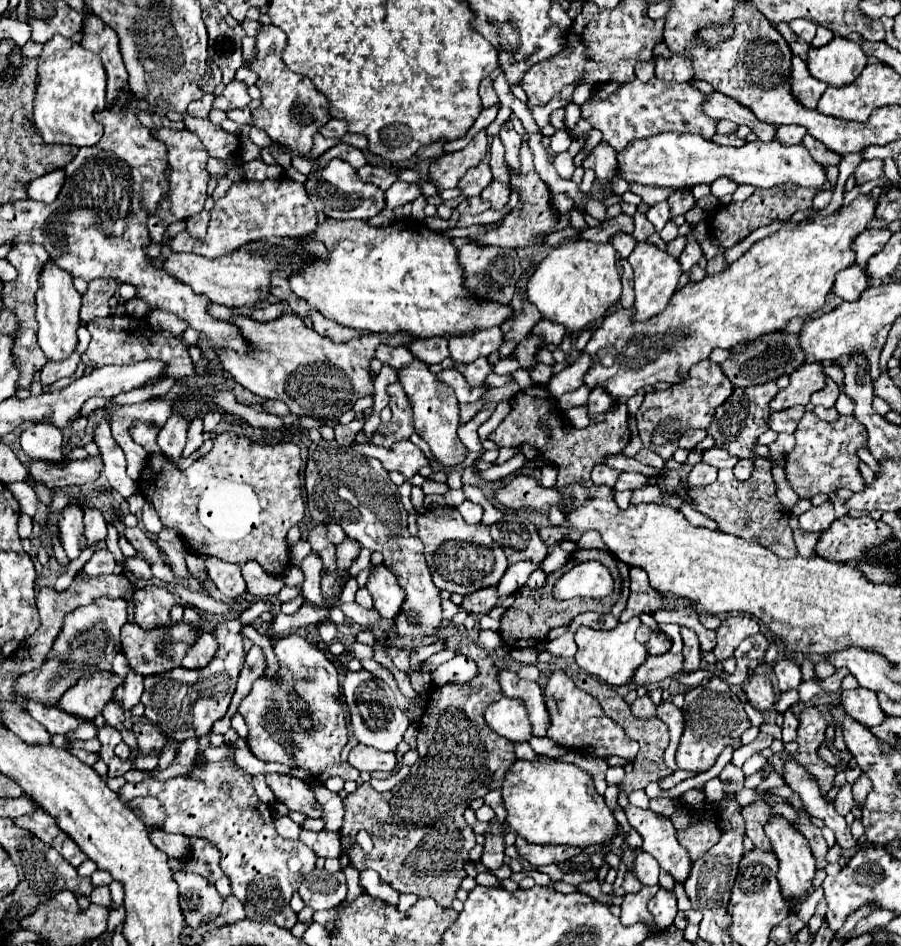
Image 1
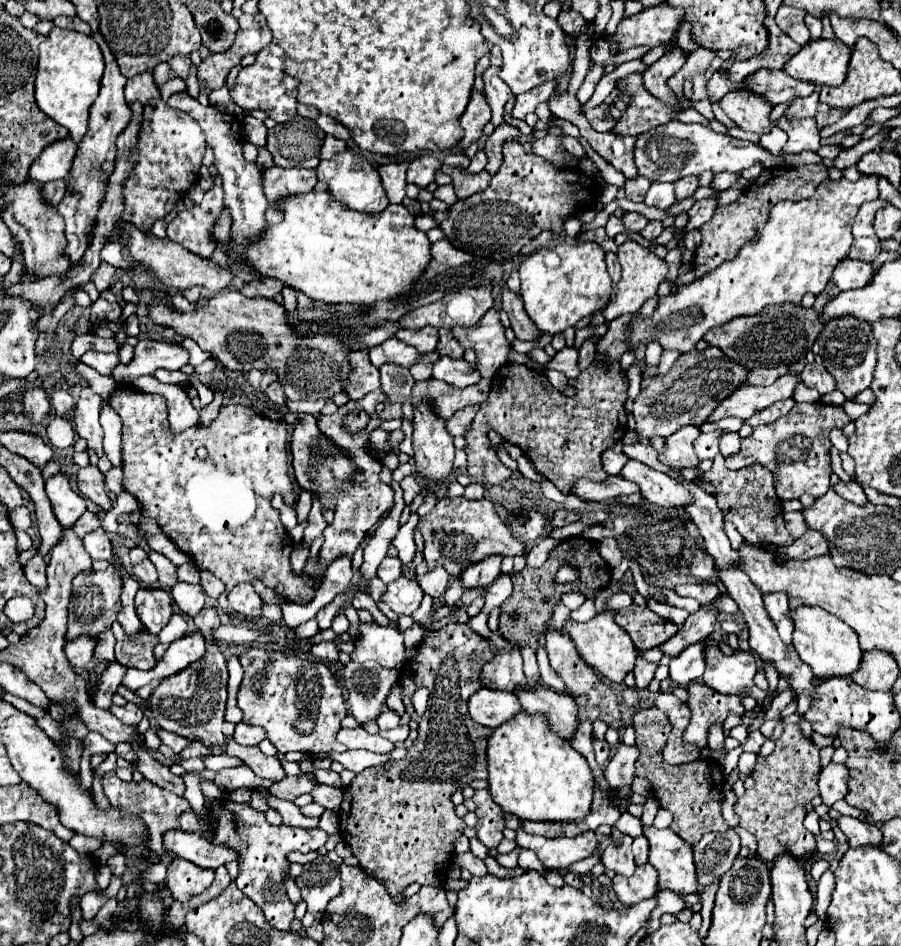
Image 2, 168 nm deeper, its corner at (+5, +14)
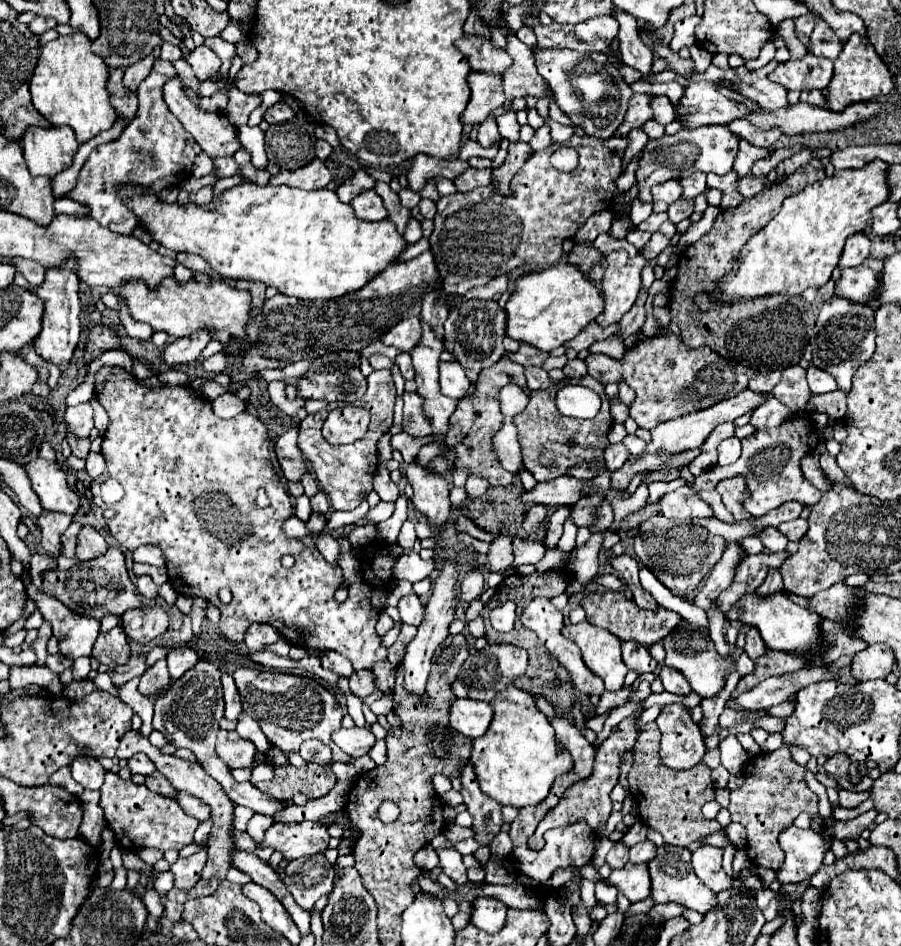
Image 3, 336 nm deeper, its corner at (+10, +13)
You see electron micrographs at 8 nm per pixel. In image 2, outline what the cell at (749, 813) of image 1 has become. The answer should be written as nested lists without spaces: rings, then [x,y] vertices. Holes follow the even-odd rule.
[[[799,723],[785,725],[783,735],[775,741],[775,751],[767,757],[757,757],[757,765],[751,773],[751,777],[755,779],[755,785],[751,789],[747,789],[745,795],[735,803],[735,813],[741,819],[741,827],[757,837],[757,843],[759,843],[757,853],[763,859],[773,861],[775,857],[785,855],[785,853],[789,853],[793,857],[801,857],[801,853],[815,851],[815,837],[803,827],[803,819],[805,819],[803,805],[811,803],[811,799],[819,795],[819,789],[817,789],[817,779],[819,779],[819,771],[821,771],[819,761],[821,759],[819,759],[819,751],[817,751],[815,743],[801,735]]]

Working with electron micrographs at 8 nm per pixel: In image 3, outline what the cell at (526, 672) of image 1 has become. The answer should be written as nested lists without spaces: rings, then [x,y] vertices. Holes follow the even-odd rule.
[[[492,644],[484,650],[470,650],[470,656],[462,664],[462,670],[452,684],[452,692],[458,698],[472,698],[472,700],[484,700],[492,702],[502,690],[506,690],[510,684],[514,684],[516,678],[524,676],[528,666],[528,656],[524,648],[510,646],[510,644]]]

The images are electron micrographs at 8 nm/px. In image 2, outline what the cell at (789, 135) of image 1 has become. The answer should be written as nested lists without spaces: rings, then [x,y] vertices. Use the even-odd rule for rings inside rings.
[[[805,97],[805,99],[795,99],[795,103],[787,109],[789,117],[813,117],[817,111],[817,97]]]

